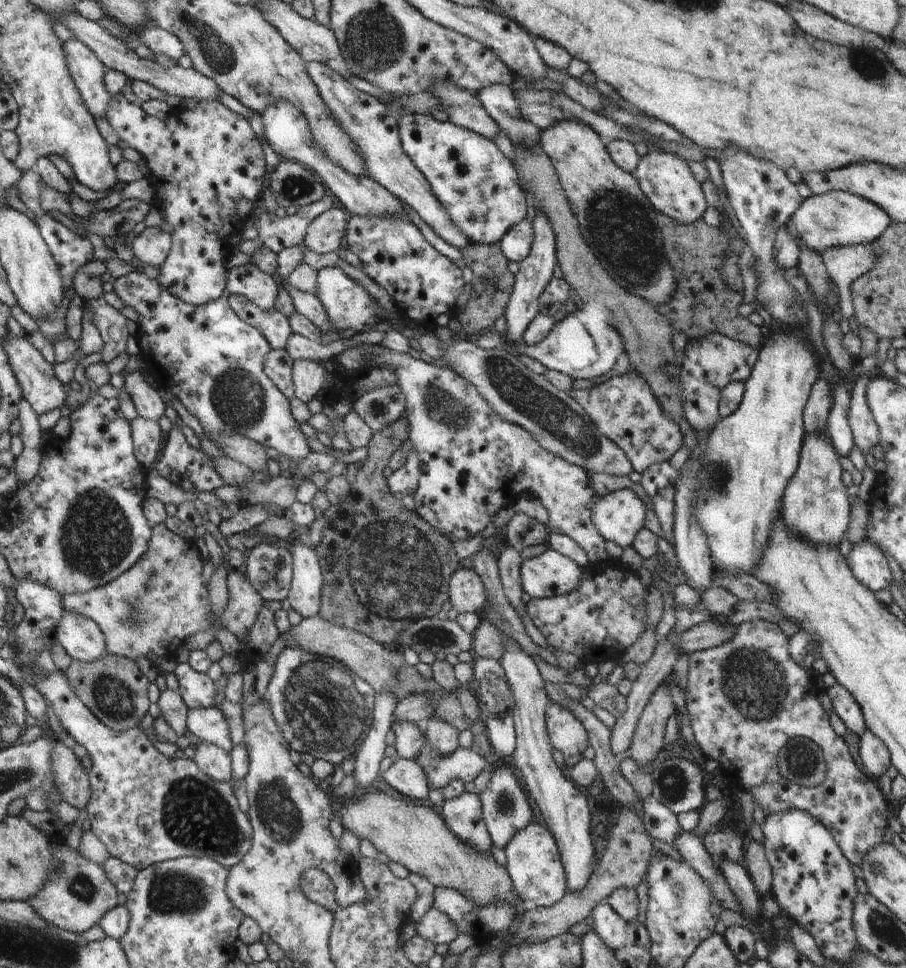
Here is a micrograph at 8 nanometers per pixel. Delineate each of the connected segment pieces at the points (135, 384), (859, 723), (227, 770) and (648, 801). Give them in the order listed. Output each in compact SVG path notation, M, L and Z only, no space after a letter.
M139 370L124 375L123 389L130 395L141 417L157 422L165 414L165 402L160 397L159 388L154 388Z
M837 682L826 689L826 692L832 702L833 712L836 712L850 732L860 736L867 726L861 708L852 693Z
M202 740L193 747L195 749L193 761L204 774L217 781L230 782L232 778L231 761L226 751L213 742Z
M652 795L645 798L641 806L644 811L643 825L647 833L652 838L673 846L674 839L677 839L677 834L682 830L676 815Z

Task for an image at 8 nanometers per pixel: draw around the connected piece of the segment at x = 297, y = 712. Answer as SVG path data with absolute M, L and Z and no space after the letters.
M286 647L281 650L273 665L273 678L266 688L267 702L284 740L290 749L300 752L308 760L324 759L335 767L344 760L354 758L371 727L375 690L350 668L344 667L331 656L314 655L299 648Z

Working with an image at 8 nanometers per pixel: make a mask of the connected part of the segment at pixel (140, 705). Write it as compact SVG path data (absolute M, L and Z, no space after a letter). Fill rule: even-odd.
M108 653L98 660L85 663L72 659L64 672L76 696L97 719L110 730L125 731L138 727L150 706L148 686L150 681L133 660Z

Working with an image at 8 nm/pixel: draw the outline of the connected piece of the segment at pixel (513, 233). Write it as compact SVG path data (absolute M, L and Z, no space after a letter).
M524 219L506 232L498 244L509 261L522 262L530 254L533 240L533 223Z

